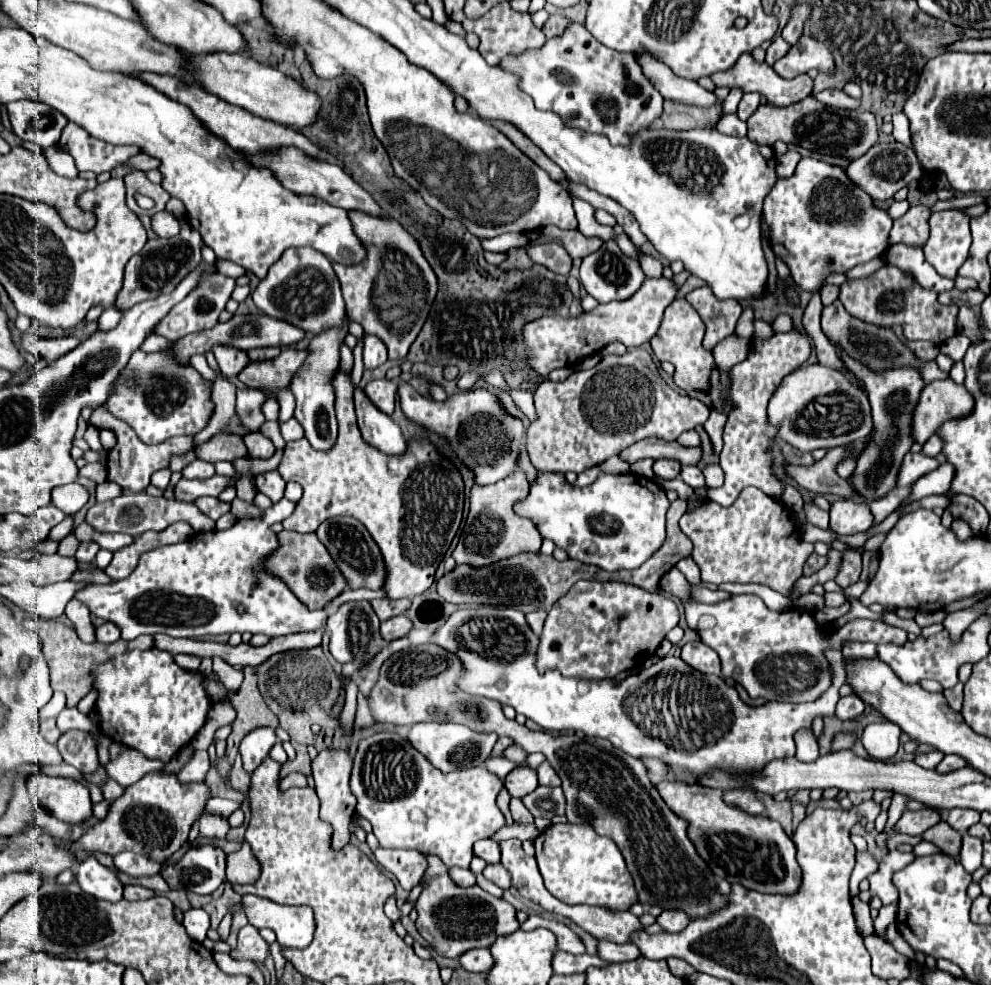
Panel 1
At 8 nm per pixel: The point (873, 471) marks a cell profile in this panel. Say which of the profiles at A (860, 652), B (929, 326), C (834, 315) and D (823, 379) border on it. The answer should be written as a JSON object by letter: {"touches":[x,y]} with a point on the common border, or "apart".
{"A":"apart","B":"apart","C":{"touches":[884,371]},"D":{"touches":[870,408]}}

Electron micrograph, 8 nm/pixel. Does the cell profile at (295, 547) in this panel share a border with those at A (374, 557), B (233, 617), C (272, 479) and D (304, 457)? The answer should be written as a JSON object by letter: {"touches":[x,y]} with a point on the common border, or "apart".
{"A":{"touches":[331,558]},"B":{"touches":[276,576]},"C":"apart","D":{"touches":[298,531]}}

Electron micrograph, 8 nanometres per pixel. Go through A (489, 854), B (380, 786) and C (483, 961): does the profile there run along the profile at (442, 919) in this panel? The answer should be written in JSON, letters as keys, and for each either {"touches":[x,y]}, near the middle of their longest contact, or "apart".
{"A":"apart","B":{"touches":[438,858]},"C":{"touches":[471,948]}}

